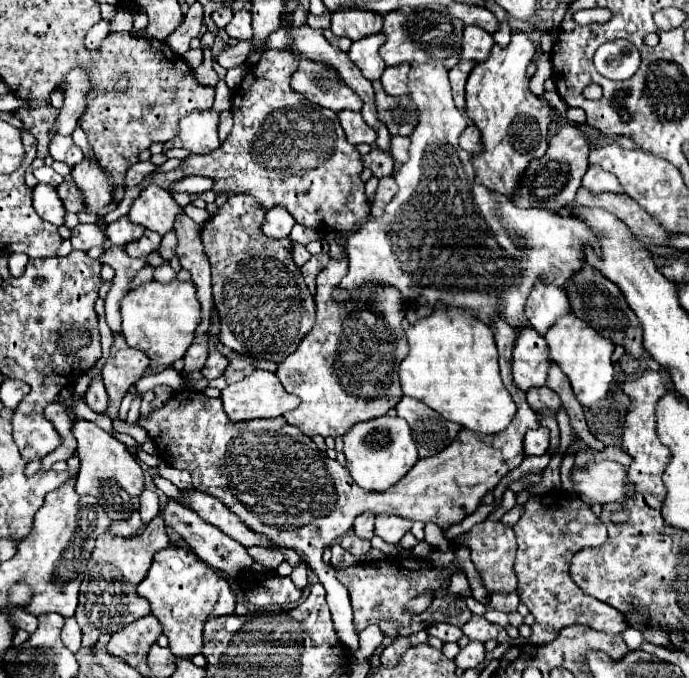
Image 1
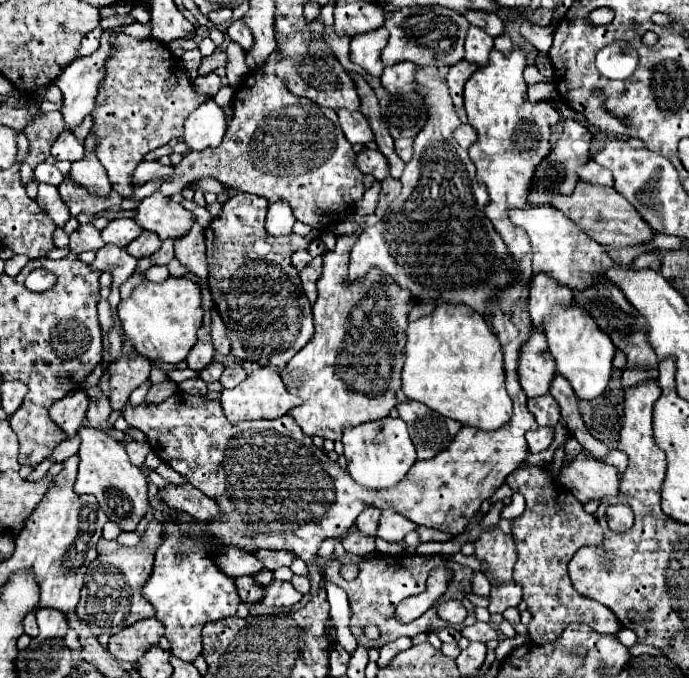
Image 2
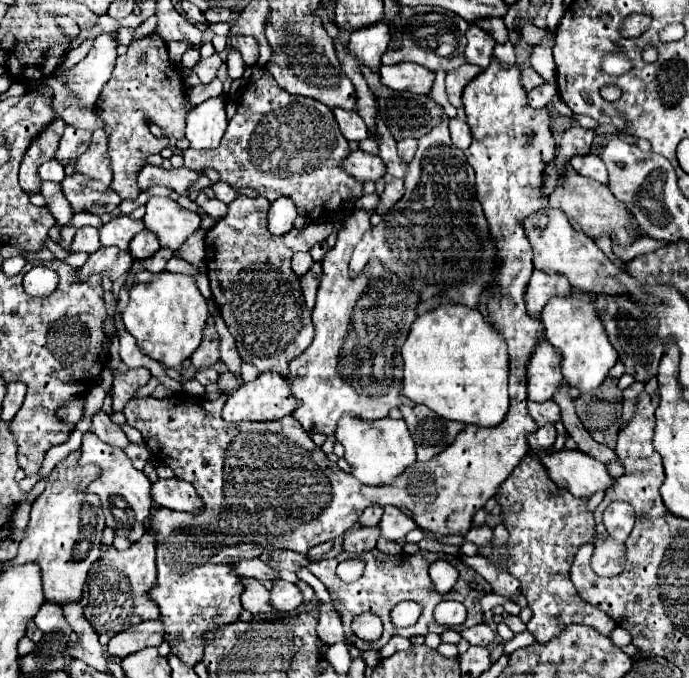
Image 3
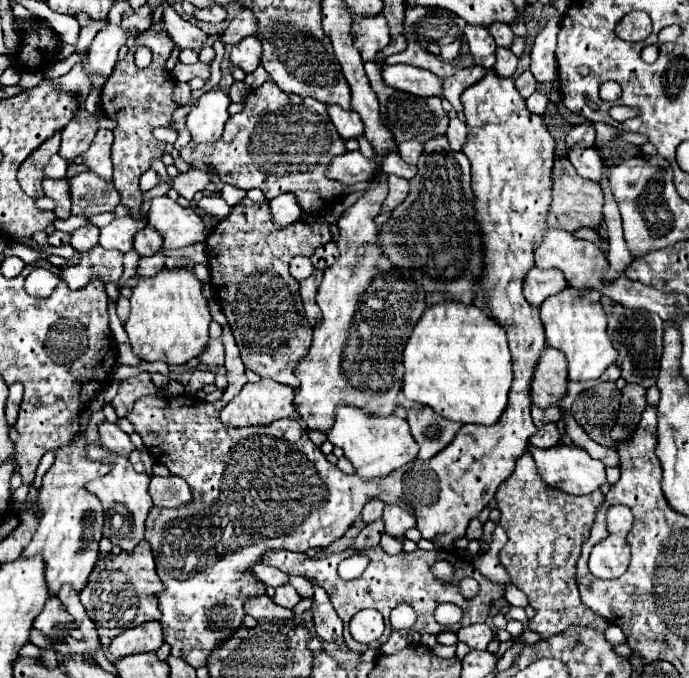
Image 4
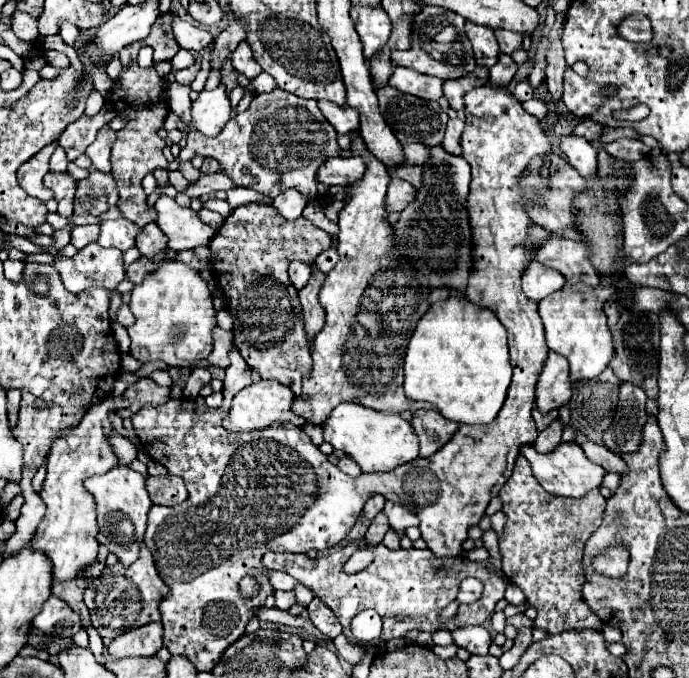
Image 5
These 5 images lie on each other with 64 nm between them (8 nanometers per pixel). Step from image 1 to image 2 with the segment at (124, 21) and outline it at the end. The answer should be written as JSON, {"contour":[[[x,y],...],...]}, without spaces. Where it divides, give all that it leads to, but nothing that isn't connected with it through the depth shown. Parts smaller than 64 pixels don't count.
{"contour":[[[113,27],[106,30],[106,32],[102,32],[102,40],[100,40],[98,50],[94,54],[90,54],[90,56],[78,58],[72,64],[68,64],[68,68],[64,68],[64,72],[54,80],[54,84],[62,90],[62,96],[64,96],[64,110],[62,110],[62,114],[64,114],[64,122],[66,122],[68,130],[78,126],[84,120],[84,116],[94,110],[94,100],[96,100],[98,88],[100,88],[100,84],[104,82],[104,76],[106,76],[106,60],[112,54],[110,35],[112,32],[120,31],[124,27]]]}

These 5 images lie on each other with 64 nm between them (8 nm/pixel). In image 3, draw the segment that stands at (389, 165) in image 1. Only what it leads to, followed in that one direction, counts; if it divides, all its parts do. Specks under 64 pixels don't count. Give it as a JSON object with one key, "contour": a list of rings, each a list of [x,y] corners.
{"contour":[[[362,150],[350,152],[344,162],[342,168],[346,170],[346,174],[350,174],[352,178],[360,180],[360,182],[368,182],[368,180],[378,180],[386,174],[386,166],[382,162],[380,156],[372,156],[372,154],[364,154]]]}

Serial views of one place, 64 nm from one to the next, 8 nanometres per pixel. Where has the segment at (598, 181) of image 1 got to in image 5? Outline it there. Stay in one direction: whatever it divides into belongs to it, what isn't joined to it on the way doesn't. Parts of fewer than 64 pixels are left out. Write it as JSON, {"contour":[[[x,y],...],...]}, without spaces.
{"contour":[[[574,134],[562,136],[560,150],[566,156],[568,164],[572,164],[580,172],[580,176],[588,178],[596,172],[596,150],[584,138]]]}

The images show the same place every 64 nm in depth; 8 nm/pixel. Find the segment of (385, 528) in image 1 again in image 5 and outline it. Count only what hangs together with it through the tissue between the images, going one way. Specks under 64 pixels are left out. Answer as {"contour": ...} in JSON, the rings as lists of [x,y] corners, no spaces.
{"contour":[[[388,500],[386,506],[384,506],[384,512],[386,512],[388,520],[390,520],[390,526],[392,526],[396,532],[406,530],[408,526],[418,526],[418,524],[420,524],[420,520],[418,520],[418,516],[416,516],[414,512],[406,510],[404,506],[400,506],[400,504],[396,504],[396,502],[390,502],[390,500]]]}

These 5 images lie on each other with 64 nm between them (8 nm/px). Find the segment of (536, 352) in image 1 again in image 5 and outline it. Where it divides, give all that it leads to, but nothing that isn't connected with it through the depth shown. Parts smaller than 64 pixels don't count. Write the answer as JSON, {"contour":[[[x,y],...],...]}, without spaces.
{"contour":[[[550,352],[536,386],[536,406],[542,414],[548,414],[568,406],[570,398],[572,384],[568,376],[568,360],[556,352]]]}

